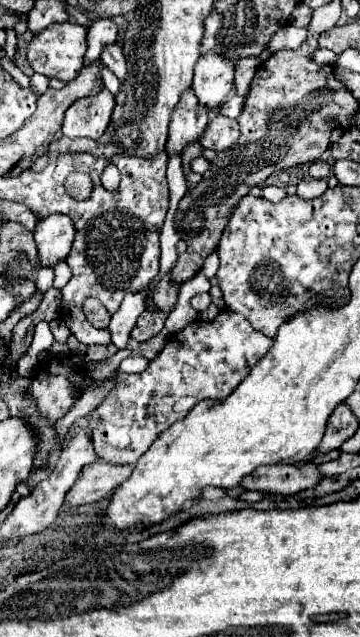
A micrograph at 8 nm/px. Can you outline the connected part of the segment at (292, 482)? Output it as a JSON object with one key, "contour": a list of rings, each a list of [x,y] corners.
{"contour":[[[308,461],[304,465],[268,465],[258,467],[246,481],[242,483],[244,489],[256,489],[264,493],[280,493],[280,495],[294,495],[298,491],[310,489],[318,485],[324,477],[318,471],[318,465]]]}

